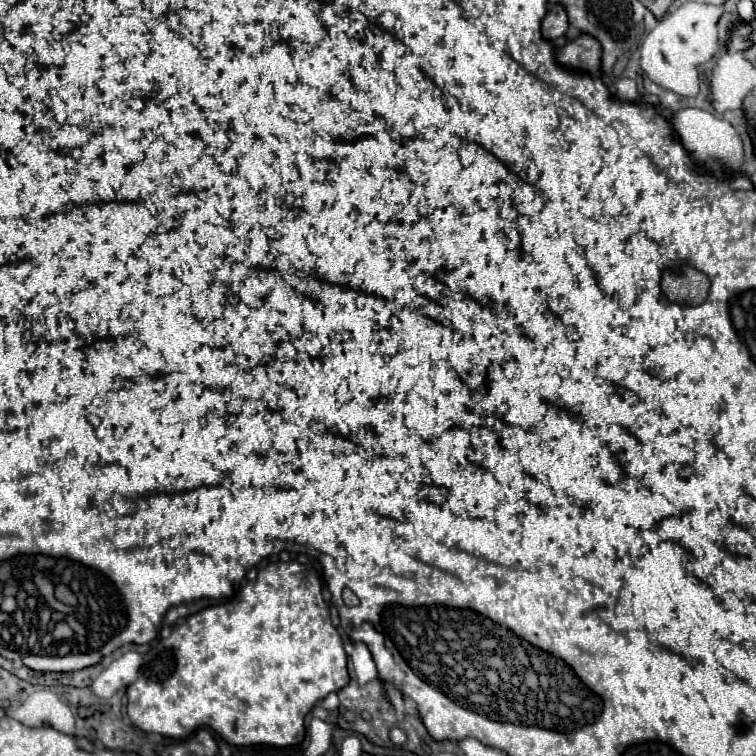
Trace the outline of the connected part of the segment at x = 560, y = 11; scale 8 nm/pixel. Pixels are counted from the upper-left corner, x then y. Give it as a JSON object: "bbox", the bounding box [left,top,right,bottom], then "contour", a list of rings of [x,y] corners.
{"bbox":[542,4,568,40],"contour":[[[552,4],[542,20],[542,34],[546,40],[556,40],[568,30],[568,14],[562,4]]]}

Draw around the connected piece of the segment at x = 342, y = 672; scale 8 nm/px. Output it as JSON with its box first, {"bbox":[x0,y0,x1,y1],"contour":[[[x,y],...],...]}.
{"bbox":[128,562,348,746],"contour":[[[274,562],[268,564],[258,572],[258,576],[244,584],[240,592],[230,598],[228,602],[220,606],[208,606],[192,616],[186,618],[186,622],[178,628],[172,630],[168,638],[158,640],[144,656],[144,664],[140,668],[140,674],[132,686],[128,686],[128,718],[132,720],[134,726],[138,726],[142,732],[156,732],[168,738],[184,740],[192,732],[196,732],[200,726],[212,728],[216,734],[220,734],[228,744],[234,746],[250,746],[250,744],[270,744],[270,746],[294,746],[304,740],[306,728],[304,728],[304,718],[306,714],[314,708],[314,704],[322,698],[326,698],[330,692],[338,692],[348,684],[348,668],[346,668],[346,652],[342,646],[342,638],[338,630],[330,622],[330,610],[322,598],[322,588],[320,580],[314,570],[306,570],[300,562]]]}

